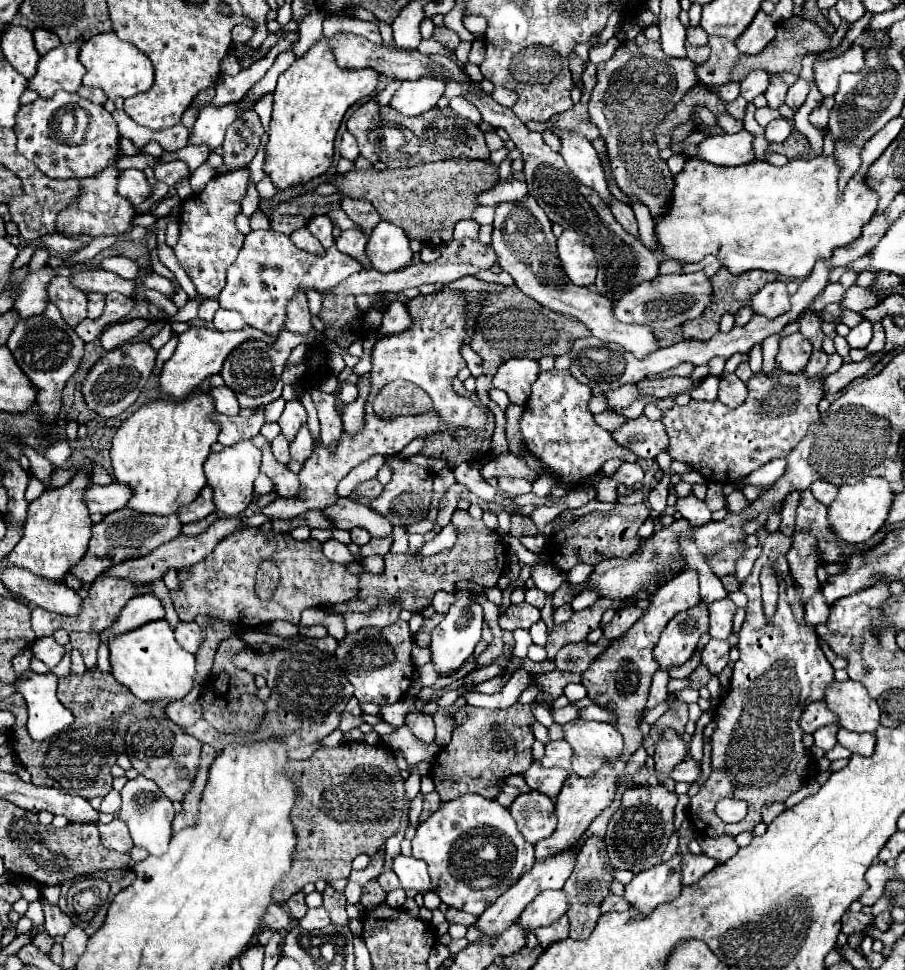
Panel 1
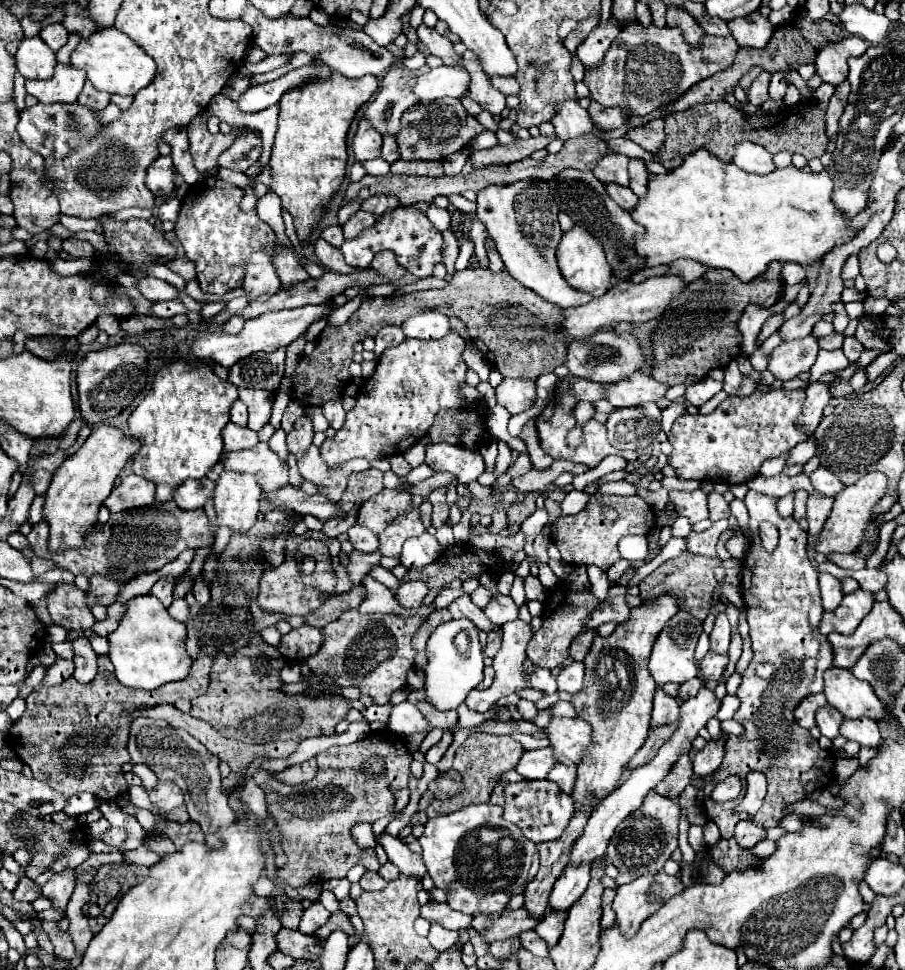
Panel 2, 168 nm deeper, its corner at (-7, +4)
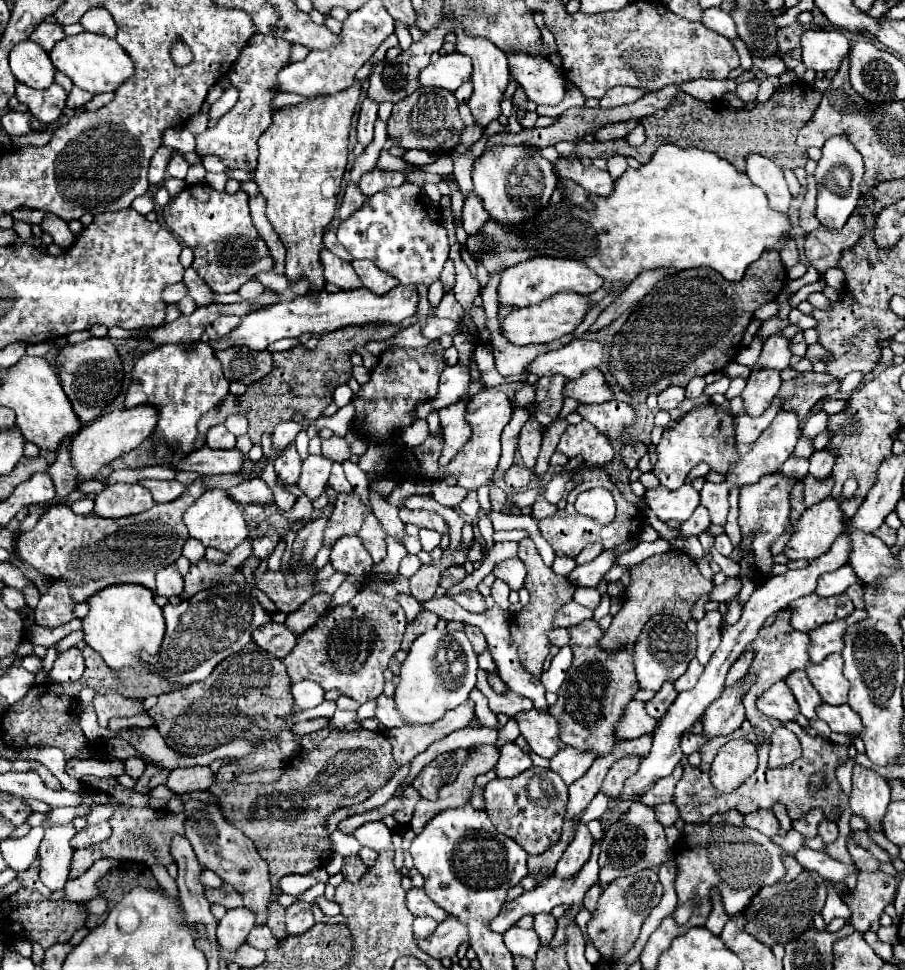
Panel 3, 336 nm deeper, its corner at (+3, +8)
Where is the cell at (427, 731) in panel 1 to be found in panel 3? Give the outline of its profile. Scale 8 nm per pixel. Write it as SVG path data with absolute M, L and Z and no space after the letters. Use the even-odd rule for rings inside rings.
M385 694L377 696L377 710L375 710L375 718L377 718L385 728L403 726L403 720L401 720L399 712L395 710L393 698L387 698Z

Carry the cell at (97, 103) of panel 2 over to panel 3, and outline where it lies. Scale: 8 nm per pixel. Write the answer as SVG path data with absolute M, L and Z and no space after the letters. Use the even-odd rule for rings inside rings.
M73 86L73 90L71 90L69 96L67 96L67 108L71 108L71 110L81 108L81 106L85 106L85 102L91 100L91 96L93 96L93 94L89 94L89 92Z

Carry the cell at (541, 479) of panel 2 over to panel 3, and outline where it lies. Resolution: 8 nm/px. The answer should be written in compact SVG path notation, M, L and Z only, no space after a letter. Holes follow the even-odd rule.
M513 464L505 474L505 484L509 490L521 490L531 482L531 478L533 478L533 470Z

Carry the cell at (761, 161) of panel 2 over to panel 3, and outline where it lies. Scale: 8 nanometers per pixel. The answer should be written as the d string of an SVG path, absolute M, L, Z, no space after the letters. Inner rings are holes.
M751 154L747 158L747 176L751 178L753 184L765 190L769 198L769 208L777 212L785 212L791 206L791 194L787 190L783 172L765 156Z

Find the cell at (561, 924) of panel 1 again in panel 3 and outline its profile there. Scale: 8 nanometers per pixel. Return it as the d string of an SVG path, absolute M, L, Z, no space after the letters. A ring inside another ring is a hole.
M537 914L537 916L535 916L535 926L533 926L533 930L539 934L541 944L547 946L547 944L551 942L555 930L557 930L557 920L553 918L553 914Z

